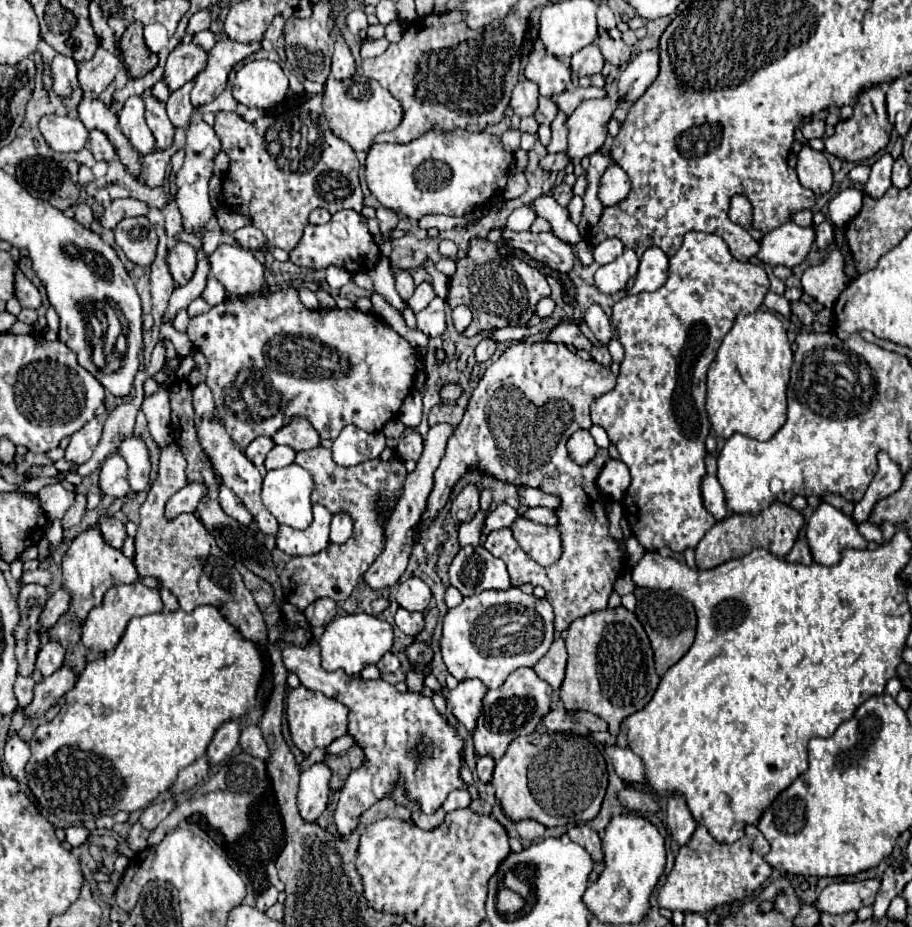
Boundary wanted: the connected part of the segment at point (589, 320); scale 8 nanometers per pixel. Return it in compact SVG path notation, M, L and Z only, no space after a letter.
M592 304L586 314L584 314L584 322L588 324L588 328L594 332L594 336L598 338L600 344L608 344L608 340L612 338L612 326L610 326L610 320L608 316L604 314L602 306L600 304Z

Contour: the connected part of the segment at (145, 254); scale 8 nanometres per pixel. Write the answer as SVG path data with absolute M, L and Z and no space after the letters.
M146 216L138 218L124 218L116 230L116 244L126 254L126 258L138 266L150 266L156 254L158 236L154 226L148 222Z

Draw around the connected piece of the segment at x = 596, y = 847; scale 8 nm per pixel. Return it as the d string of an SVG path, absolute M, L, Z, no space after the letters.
M578 824L578 826L574 826L574 828L568 832L568 836L570 836L576 844L584 846L584 848L590 852L590 856L592 856L592 860L594 860L594 870L592 870L592 874L590 874L590 882L596 882L598 876L600 876L602 870L604 870L604 852L602 852L602 840L600 840L598 832L592 830L592 828L586 826L586 824Z

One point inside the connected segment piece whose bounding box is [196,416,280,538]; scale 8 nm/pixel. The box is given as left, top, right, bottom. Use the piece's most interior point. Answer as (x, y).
(233, 468)

